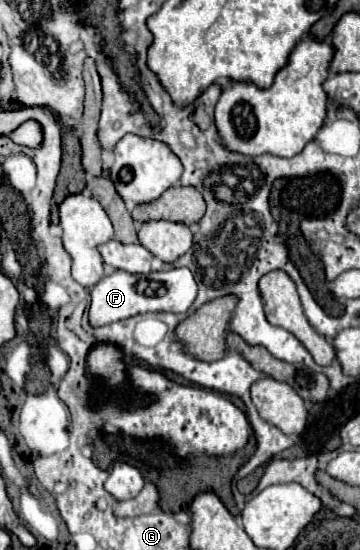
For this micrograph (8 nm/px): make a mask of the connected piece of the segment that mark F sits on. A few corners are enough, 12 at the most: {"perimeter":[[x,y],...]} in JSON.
{"perimeter":[[187,267],[115,271],[91,291],[89,321],[185,313],[197,297]]}

